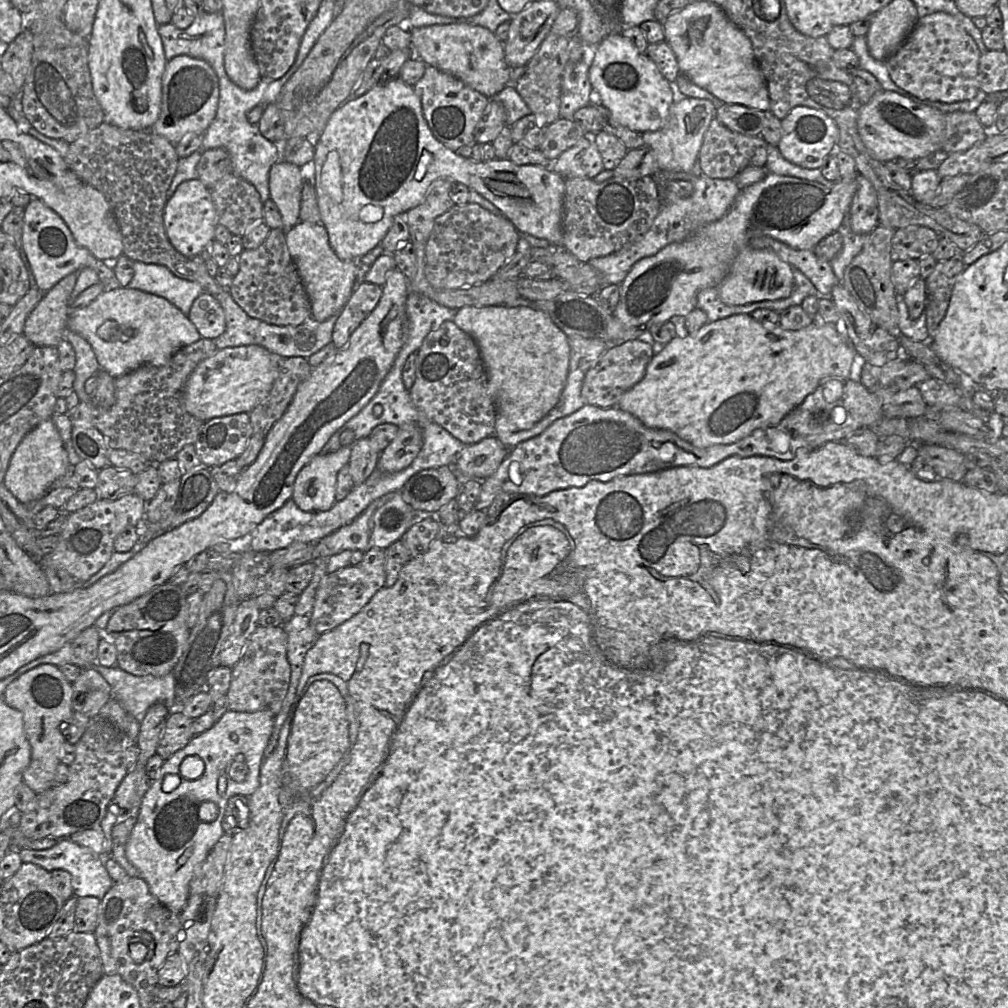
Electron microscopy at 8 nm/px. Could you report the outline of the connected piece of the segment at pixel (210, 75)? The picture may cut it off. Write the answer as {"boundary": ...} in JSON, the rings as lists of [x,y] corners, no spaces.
{"boundary":[[[178,55],[167,61],[162,75],[161,110],[156,122],[147,130],[164,137],[176,145],[189,134],[204,134],[216,116],[219,102],[218,77],[213,68],[203,59]]]}

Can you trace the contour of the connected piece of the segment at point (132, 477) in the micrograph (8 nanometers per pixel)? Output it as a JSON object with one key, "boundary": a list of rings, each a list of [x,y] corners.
{"boundary":[[[112,465],[98,471],[97,485],[94,488],[98,499],[116,500],[133,493],[137,475],[128,469],[117,469]]]}

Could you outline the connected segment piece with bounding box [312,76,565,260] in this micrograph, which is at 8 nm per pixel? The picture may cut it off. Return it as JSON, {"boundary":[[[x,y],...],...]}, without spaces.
{"boundary":[[[398,76],[374,85],[359,97],[350,97],[330,116],[315,144],[314,188],[329,244],[341,260],[358,260],[381,243],[394,217],[423,202],[432,182],[440,178],[462,183],[490,201],[519,233],[563,245],[565,179],[549,167],[516,165],[509,159],[475,162],[458,155],[439,142],[423,115],[421,99],[413,86]]]}

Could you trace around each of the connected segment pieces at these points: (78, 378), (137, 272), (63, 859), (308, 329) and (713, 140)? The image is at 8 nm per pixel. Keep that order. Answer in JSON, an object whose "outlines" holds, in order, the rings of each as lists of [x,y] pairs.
{"outlines":[[[[66,331],[65,340],[67,340],[75,351],[75,380],[73,390],[77,393],[80,401],[93,402],[92,397],[85,391],[85,382],[101,369],[96,355],[89,344],[82,336],[73,332]]],[[[133,262],[134,276],[127,287],[167,299],[188,315],[194,300],[205,290],[198,282],[174,275],[167,267]]],[[[69,838],[59,839],[51,848],[45,850],[22,849],[19,851],[23,863],[33,863],[45,870],[66,870],[71,875],[71,885],[74,890],[74,896],[82,898],[85,896],[97,897],[100,900],[105,896],[108,890],[114,885],[109,876],[104,857],[95,854],[91,849],[82,847]]],[[[224,290],[218,294],[216,299],[224,310],[226,321],[225,332],[213,339],[218,350],[226,347],[259,345],[280,358],[296,356],[308,358],[331,342],[333,327],[339,317],[339,313],[336,313],[323,322],[318,322],[313,317],[309,317],[297,326],[279,326],[250,317],[235,302],[229,290]]],[[[716,117],[705,132],[697,160],[703,174],[710,178],[732,179],[748,166],[762,167],[767,160],[768,143],[759,135],[746,136],[730,130]]]]}

